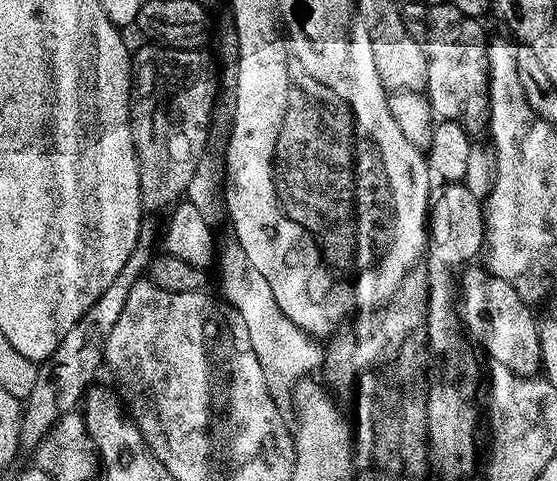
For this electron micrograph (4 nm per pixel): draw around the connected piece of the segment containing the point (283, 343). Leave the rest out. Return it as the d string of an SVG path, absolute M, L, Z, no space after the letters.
M228 239L224 245L222 242L218 246L217 269L218 265L219 281L223 284L222 300L232 305L241 315L241 319L245 319L245 328L249 330L249 340L253 343L253 351L261 363L261 371L265 371L265 383L269 383L269 395L273 395L273 399L279 406L290 406L295 388L300 381L310 378L314 374L311 372L314 369L316 372L322 366L324 346L310 333L297 327L297 323L293 323L293 319L289 319L285 315L285 311L281 311L281 307L277 307L277 299L273 299L273 291L269 291L269 283L265 283L265 275L261 275L261 271L257 271L257 267L253 267L253 263L249 263L249 255L245 255L245 251L241 251L238 241Z

